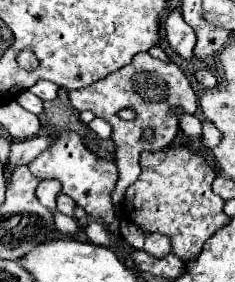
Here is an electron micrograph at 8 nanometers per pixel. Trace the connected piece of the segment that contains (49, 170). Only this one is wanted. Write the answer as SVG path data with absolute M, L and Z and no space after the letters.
M62 132L56 134L56 142L52 148L48 148L46 152L42 152L36 160L32 160L28 164L28 168L38 176L38 178L56 178L62 182L62 192L68 194L70 198L74 198L74 202L78 206L82 206L88 216L102 220L104 224L108 224L108 228L118 234L118 218L114 212L114 206L110 202L110 192L112 186L116 184L118 178L118 170L114 162L108 160L100 160L98 156L94 156L80 140L80 136L76 132Z

